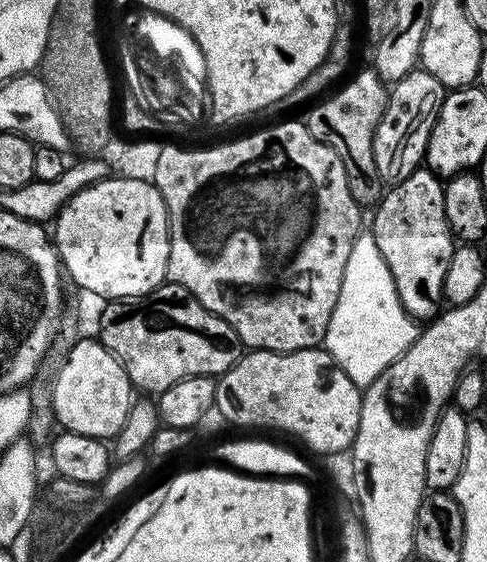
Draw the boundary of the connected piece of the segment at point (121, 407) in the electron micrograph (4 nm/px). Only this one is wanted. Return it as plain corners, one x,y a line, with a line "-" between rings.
80,339
69,353
61,373
53,382
52,411
54,420
69,433
114,439
123,430
133,404
133,386
123,365
98,339

